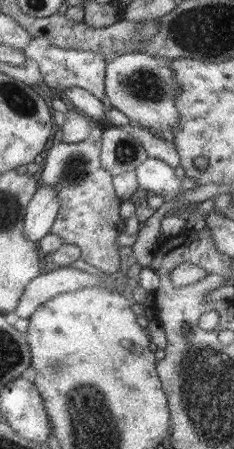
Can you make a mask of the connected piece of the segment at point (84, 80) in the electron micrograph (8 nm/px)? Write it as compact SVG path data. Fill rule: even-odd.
M31 37L29 43L23 47L25 58L35 60L41 72L41 80L50 89L69 88L75 86L91 93L95 98L105 101L104 93L104 68L106 60L103 56L93 51L78 51L73 49L61 49L49 43L45 37Z

